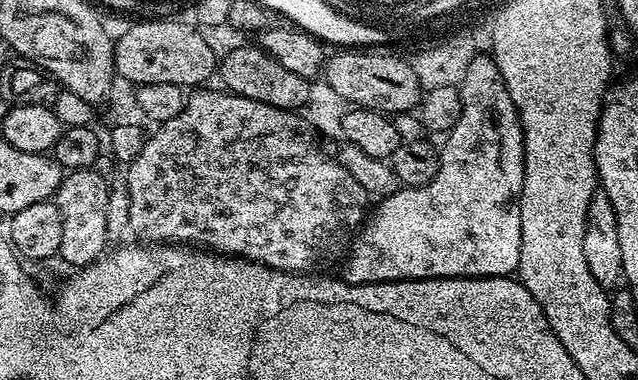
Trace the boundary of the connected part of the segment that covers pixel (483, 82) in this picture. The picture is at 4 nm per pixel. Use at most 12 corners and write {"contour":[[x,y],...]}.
{"contour":[[489,53],[423,186],[369,211],[340,277],[505,278],[522,125]]}

